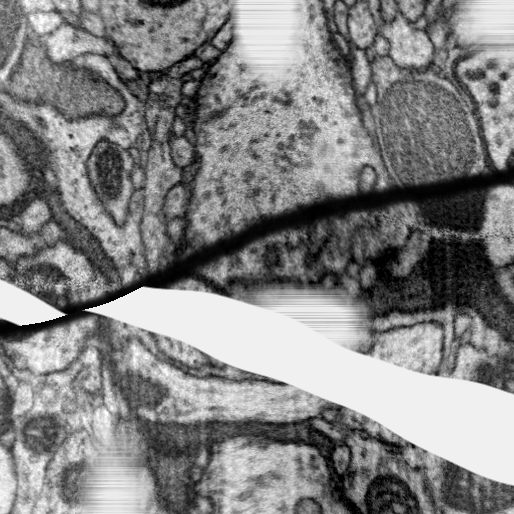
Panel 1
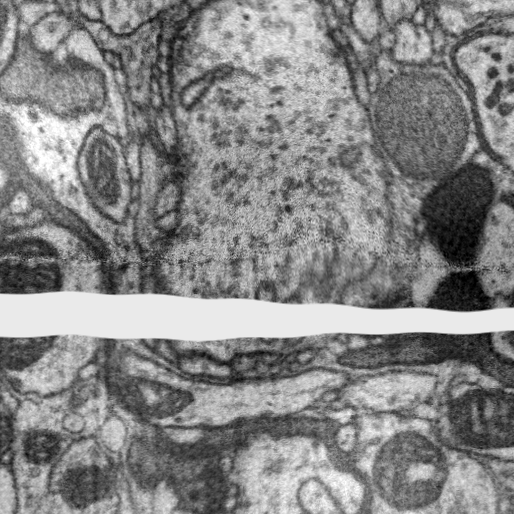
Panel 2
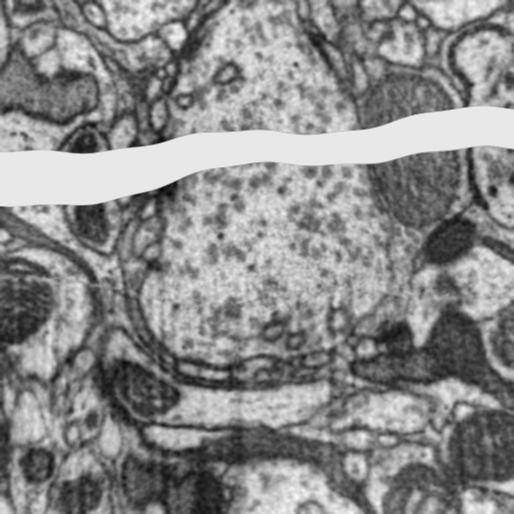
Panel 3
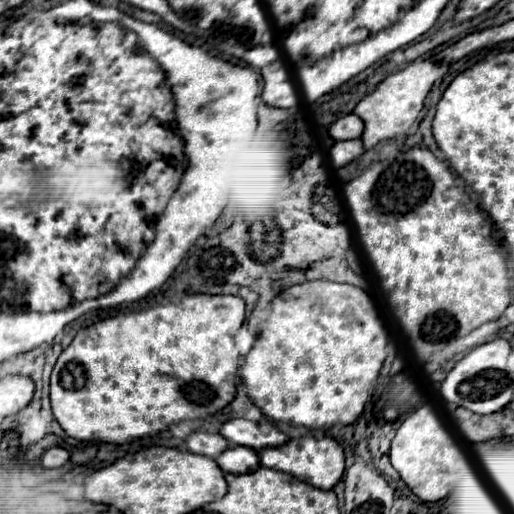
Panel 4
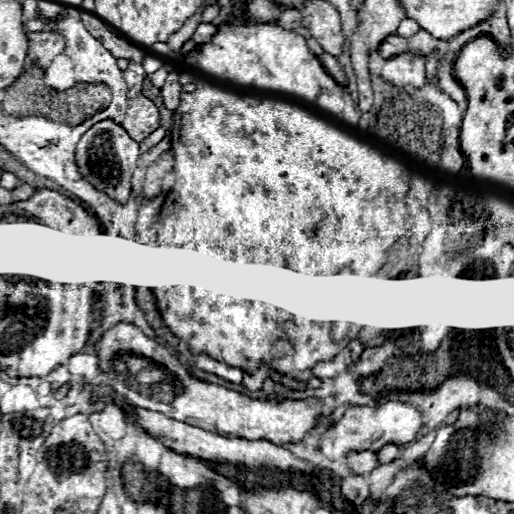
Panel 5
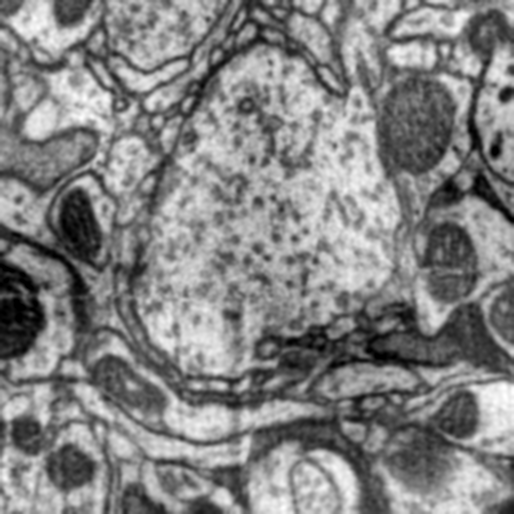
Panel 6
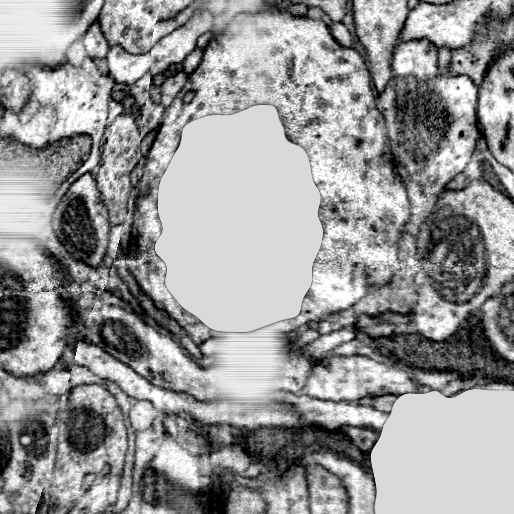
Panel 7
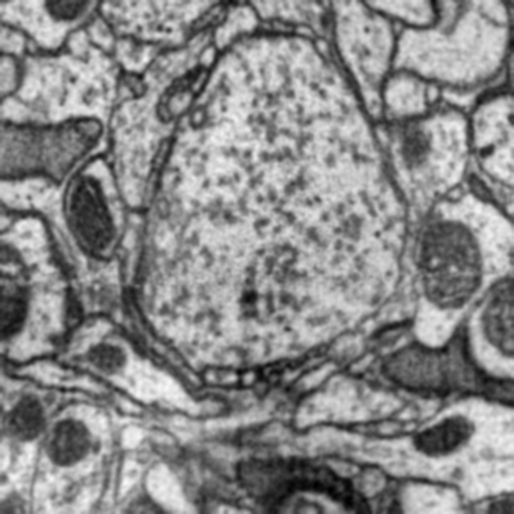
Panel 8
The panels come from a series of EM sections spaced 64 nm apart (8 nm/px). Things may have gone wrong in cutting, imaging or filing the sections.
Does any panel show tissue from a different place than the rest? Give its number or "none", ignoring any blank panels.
4

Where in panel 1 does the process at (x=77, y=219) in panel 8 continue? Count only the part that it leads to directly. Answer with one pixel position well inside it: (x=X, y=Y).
(x=110, y=173)

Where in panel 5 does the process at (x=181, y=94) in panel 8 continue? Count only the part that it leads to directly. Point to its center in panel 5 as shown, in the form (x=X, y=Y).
(x=171, y=93)

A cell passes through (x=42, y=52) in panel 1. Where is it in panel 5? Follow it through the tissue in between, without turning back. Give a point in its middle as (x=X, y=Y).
(x=30, y=97)

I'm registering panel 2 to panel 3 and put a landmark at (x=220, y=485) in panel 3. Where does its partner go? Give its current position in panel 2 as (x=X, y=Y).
(x=228, y=482)

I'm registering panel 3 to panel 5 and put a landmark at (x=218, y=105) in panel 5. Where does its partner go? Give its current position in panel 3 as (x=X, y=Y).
(x=205, y=123)

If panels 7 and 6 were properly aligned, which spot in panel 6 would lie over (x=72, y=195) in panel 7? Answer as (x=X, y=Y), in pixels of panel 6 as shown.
(x=70, y=195)

